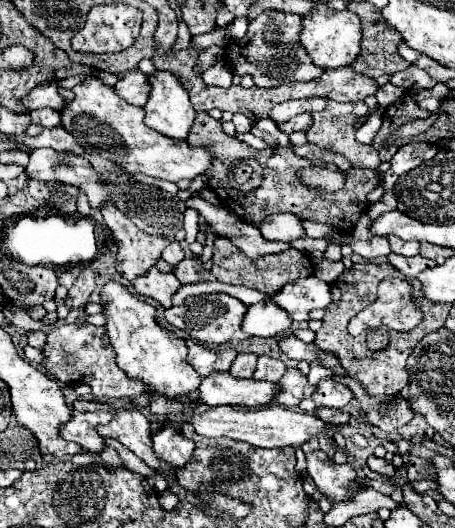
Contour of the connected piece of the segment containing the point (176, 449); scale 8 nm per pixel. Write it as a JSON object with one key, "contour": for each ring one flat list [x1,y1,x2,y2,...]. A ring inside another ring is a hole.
{"contour":[[165,426,161,428,155,436,153,436,153,452,167,464,171,464,171,468,179,470,187,464,187,460,191,458,195,444,191,444,191,440,185,440,183,436,179,436,173,428]]}

